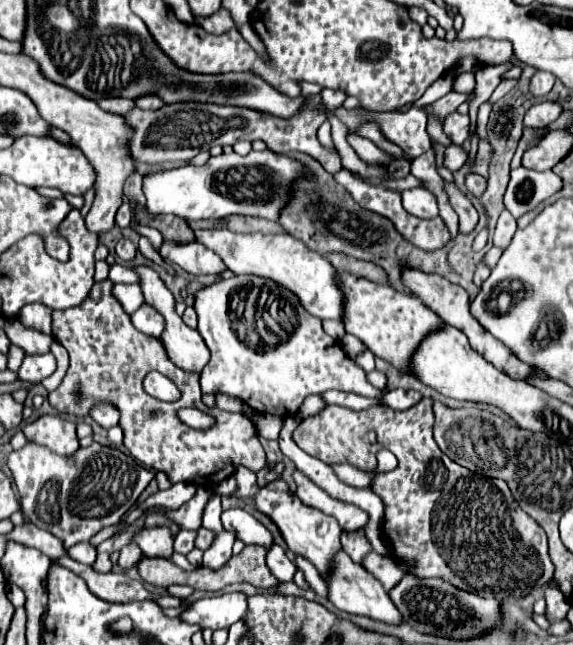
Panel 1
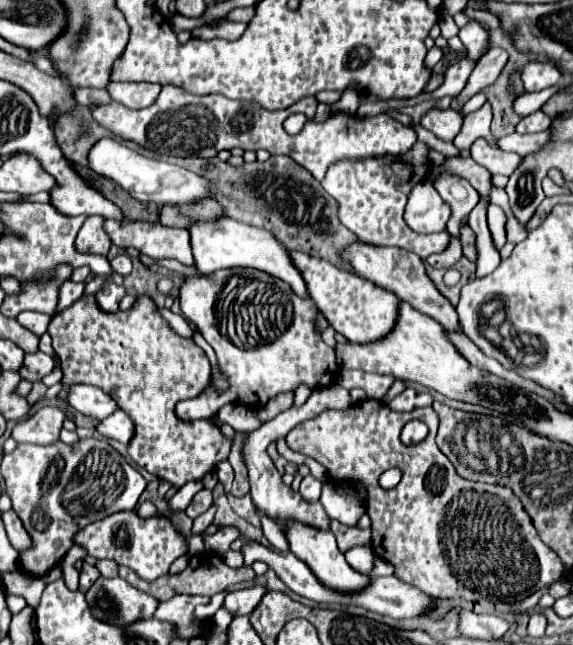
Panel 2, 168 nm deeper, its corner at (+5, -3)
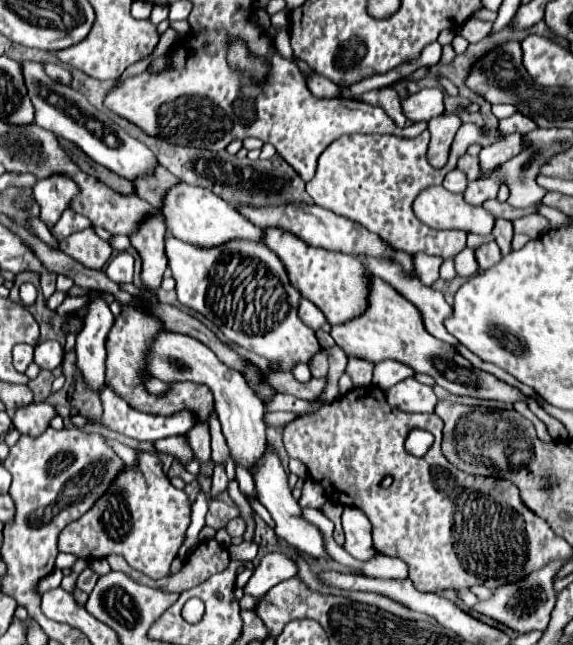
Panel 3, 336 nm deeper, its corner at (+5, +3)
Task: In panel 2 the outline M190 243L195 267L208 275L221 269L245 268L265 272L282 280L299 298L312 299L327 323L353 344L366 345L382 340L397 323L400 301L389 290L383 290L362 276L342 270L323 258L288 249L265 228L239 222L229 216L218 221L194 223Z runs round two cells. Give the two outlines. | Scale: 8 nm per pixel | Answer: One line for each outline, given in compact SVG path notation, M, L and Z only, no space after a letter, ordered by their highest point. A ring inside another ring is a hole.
M223 216L218 221L194 223L189 234L195 267L203 275L221 269L255 269L282 280L299 298L311 299L304 277L294 266L290 251L269 230Z
M290 251L297 270L304 277L309 296L327 323L353 344L366 345L382 340L392 332L397 323L397 309L400 301L389 290L383 290L362 276L342 270L323 258Z

